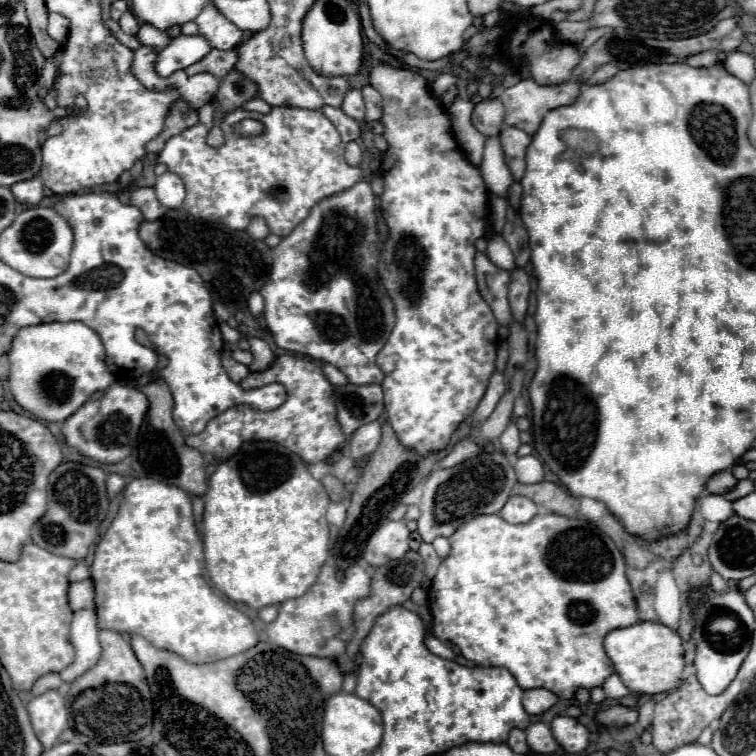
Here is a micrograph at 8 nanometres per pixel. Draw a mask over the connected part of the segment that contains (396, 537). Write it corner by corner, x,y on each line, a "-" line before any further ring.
386,520
370,536
364,550
364,560
370,566
382,566
392,560
404,558
408,550
410,550
410,530
406,528
406,522

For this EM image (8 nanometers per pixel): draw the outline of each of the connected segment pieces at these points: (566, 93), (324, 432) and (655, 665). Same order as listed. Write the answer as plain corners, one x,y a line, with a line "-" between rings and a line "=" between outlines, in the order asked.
526,78
526,80
520,80
516,86
512,88
506,88
502,94
500,94
500,102
504,104
506,108
506,116
504,116
504,122
508,126
514,126
514,128
520,128
524,130
526,134
534,134
540,124
542,124
542,118
546,112
558,108
558,106
566,106
566,104
572,104
580,94
580,82
572,80
572,82
564,82
564,84
558,84
558,86
540,86
536,84
532,78
=
282,354
274,360
274,364
262,372
252,372
240,386
244,390
260,388
264,384
278,382
286,386
288,398
280,408
272,412
256,412
246,405
240,405
222,412
216,416
202,434
190,434
186,436
186,444
200,450
202,454
212,454
216,460
228,460
234,456
244,442
250,440
268,440
276,442
294,454
298,454
306,464
326,462
336,450
346,448
346,438
340,430
340,424
336,420
336,400
334,400
334,386
324,376
320,364
296,358
290,354
=
636,622
626,628
612,630
604,638
604,650
612,660
616,674
632,692
658,694
674,690
684,678
684,646
680,636
660,622

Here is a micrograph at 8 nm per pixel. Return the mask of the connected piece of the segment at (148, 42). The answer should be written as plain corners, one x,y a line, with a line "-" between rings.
142,24
140,30
138,30
138,40
144,44
144,46
152,46
154,50
162,50
164,46
168,46
168,42
172,38
164,36
160,30
156,30
154,26
150,24

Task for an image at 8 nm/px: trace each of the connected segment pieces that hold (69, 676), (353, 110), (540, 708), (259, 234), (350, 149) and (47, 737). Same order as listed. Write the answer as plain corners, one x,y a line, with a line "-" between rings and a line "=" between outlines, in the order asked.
94,610
74,612
70,636
72,636
72,644
76,650
76,662
72,662
72,666
60,672
60,678
68,684
72,684
80,674
84,674
88,666
94,666
96,658
100,658
96,612
=
348,90
346,96
344,96
344,102
342,102
342,110
356,118
358,122
364,122
364,100
362,100
362,94
360,90
=
534,688
534,690
526,690
524,692
524,710
528,714
542,714
546,710
550,710
554,704
558,702
558,696
546,688
=
254,218
252,226
248,226
248,234
256,240
264,240
268,236
268,226
264,226
264,222
260,222
260,218
=
348,142
348,144
346,144
346,162
348,162
350,166
360,166
362,158
364,158
362,148
360,148
356,142
=
50,690
32,698
26,708
32,720
32,728
42,746
52,748
54,744
58,744
58,738
68,722
64,698
56,690

